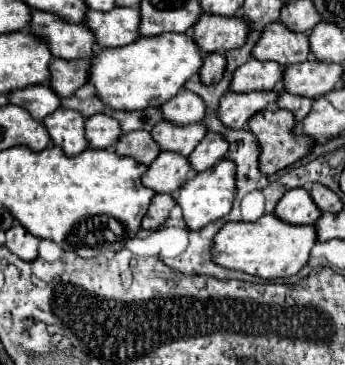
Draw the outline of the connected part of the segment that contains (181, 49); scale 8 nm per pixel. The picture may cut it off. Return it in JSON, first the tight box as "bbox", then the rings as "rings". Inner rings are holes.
{"bbox":[88,34,202,110],"rings":[[[158,34],[154,38],[138,38],[136,42],[122,46],[122,48],[102,48],[94,58],[92,66],[88,72],[88,82],[96,88],[96,96],[110,108],[116,110],[144,110],[148,106],[162,106],[168,102],[172,96],[176,96],[182,88],[184,82],[192,76],[198,74],[202,66],[202,56],[198,46],[188,34]]]}

